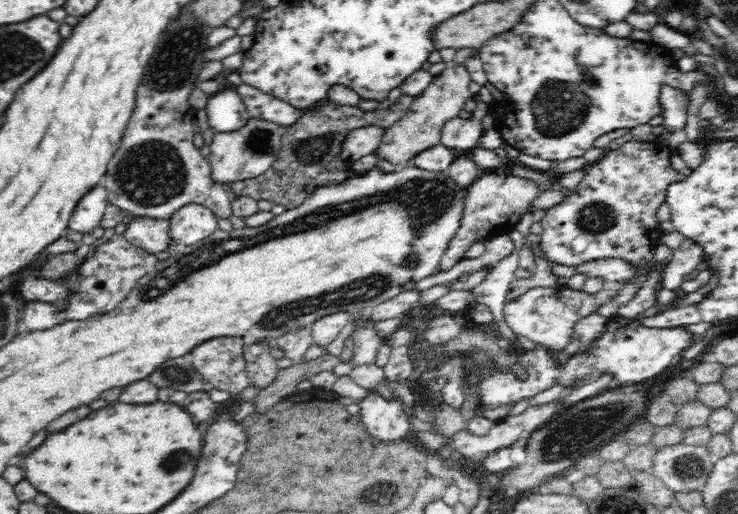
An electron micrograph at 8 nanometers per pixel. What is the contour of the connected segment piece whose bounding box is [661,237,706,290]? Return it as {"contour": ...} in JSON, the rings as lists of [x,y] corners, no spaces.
{"contour":[[[684,237],[682,244],[673,251],[672,257],[669,257],[669,262],[663,269],[661,288],[676,290],[682,284],[683,276],[692,272],[705,255],[706,251],[700,243]]]}

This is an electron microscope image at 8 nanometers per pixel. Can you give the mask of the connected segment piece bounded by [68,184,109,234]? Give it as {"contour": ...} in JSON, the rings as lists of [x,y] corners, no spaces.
{"contour":[[[99,184],[81,198],[70,218],[68,229],[76,230],[81,234],[92,233],[108,204],[106,189]]]}

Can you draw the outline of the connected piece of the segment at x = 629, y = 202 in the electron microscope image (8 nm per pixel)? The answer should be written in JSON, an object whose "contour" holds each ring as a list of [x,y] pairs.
{"contour":[[[631,140],[619,149],[606,150],[594,163],[585,169],[580,184],[564,198],[560,204],[550,207],[541,221],[543,233],[538,238],[543,257],[552,264],[576,266],[584,262],[606,258],[621,258],[638,265],[638,270],[646,268],[654,250],[660,243],[662,232],[656,222],[655,214],[665,196],[668,186],[679,179],[680,175],[672,169],[670,158],[674,154],[668,145],[655,142]]]}

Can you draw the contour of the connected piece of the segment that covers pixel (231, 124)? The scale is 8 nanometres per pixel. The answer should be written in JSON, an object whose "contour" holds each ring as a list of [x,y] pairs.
{"contour":[[[226,89],[212,94],[207,102],[206,111],[209,126],[216,132],[230,132],[242,128],[250,112],[236,90]]]}

